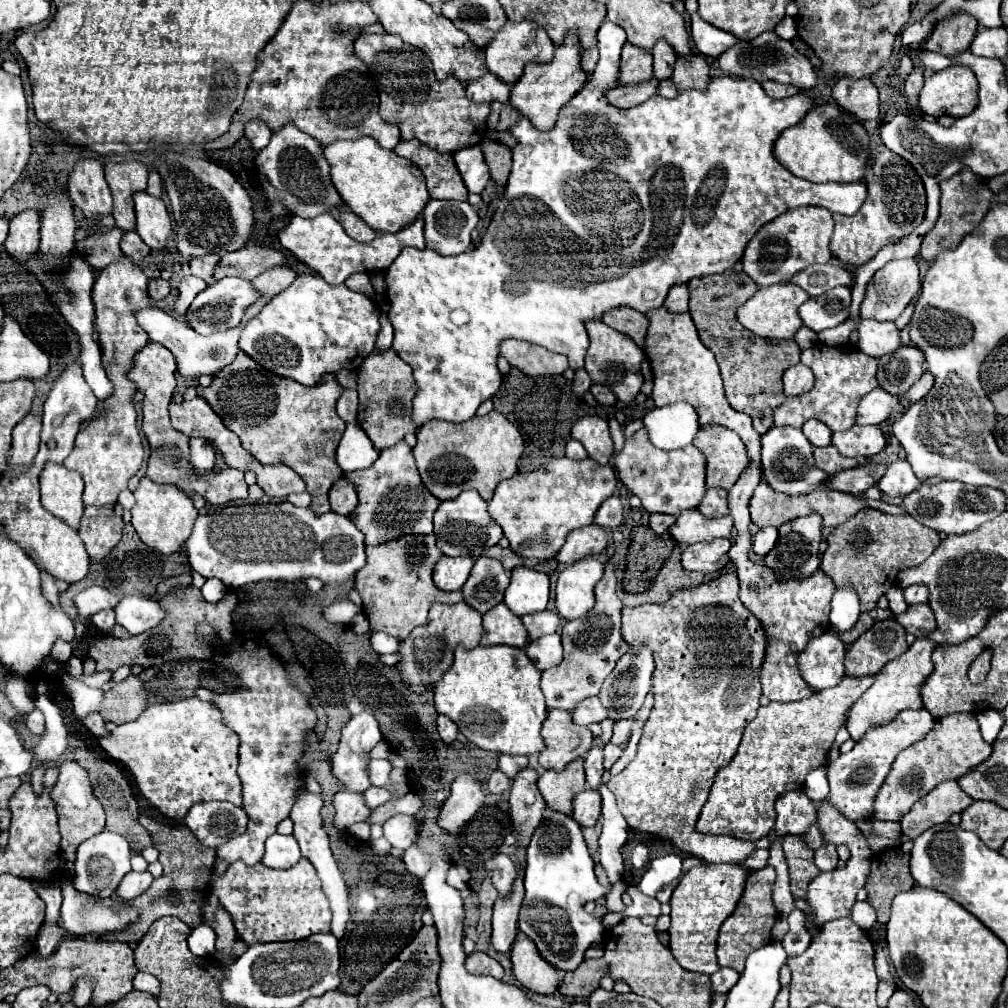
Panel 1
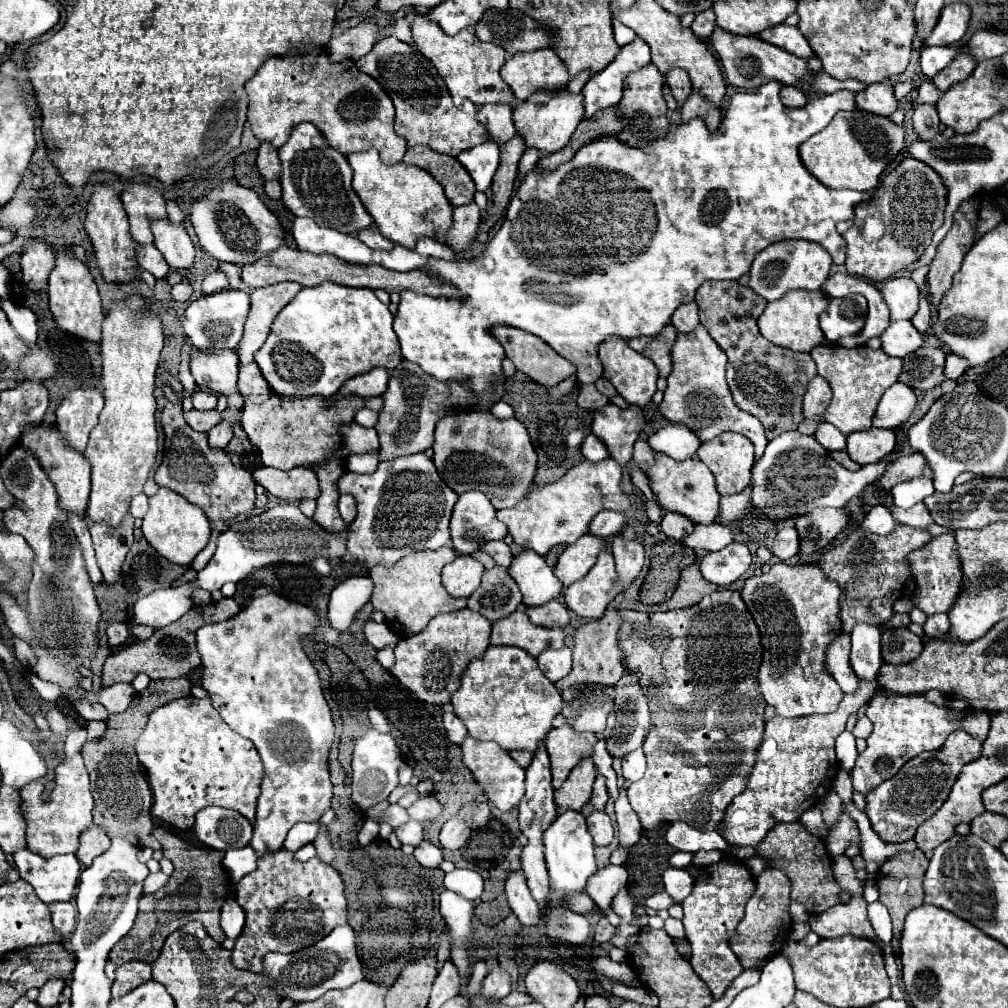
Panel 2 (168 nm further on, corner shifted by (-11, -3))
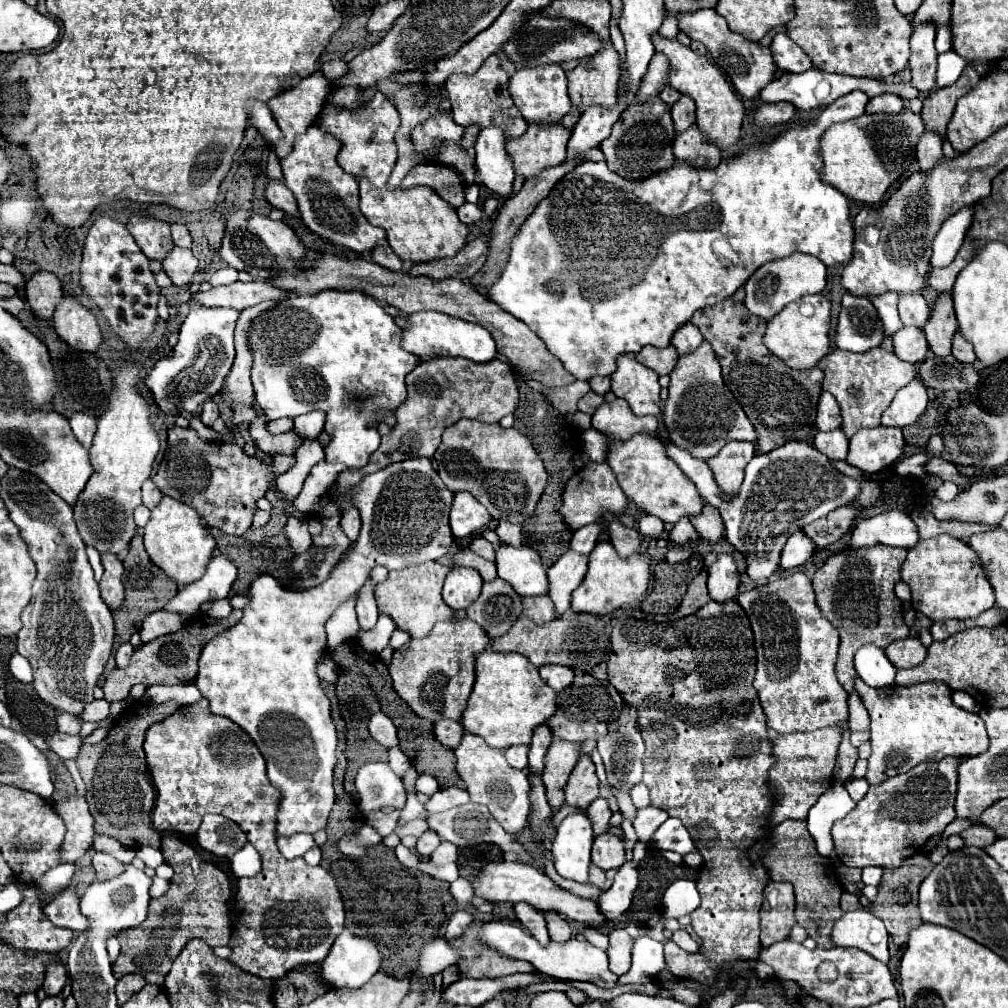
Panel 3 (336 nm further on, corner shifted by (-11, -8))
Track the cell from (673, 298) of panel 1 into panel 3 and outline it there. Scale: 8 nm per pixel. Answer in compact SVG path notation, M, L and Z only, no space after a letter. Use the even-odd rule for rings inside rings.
M691 322L683 324L671 338L671 344L677 348L679 354L693 352L701 342L703 342L703 336L701 336L699 328L695 324L691 324Z

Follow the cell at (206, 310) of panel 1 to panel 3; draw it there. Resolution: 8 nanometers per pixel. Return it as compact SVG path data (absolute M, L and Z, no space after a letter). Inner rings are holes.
M193 306L187 314L185 322L179 330L179 342L173 350L173 358L159 360L145 384L155 396L155 402L167 414L179 412L197 412L201 402L209 396L217 394L223 388L223 382L233 366L235 360L235 346L233 346L233 332L239 318L239 310L235 308L205 308Z

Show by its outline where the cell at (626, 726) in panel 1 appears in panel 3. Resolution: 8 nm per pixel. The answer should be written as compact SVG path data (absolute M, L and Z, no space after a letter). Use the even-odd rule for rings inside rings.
M637 782L635 788L631 788L631 798L633 798L635 808L649 806L649 788L643 782Z

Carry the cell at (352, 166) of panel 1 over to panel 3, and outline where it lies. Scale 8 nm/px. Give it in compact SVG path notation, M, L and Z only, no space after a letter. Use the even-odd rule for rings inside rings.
M359 178L361 184L361 212L365 218L387 232L387 242L401 260L431 262L439 258L455 256L467 242L467 226L459 222L455 208L451 208L435 190L427 186L415 188L373 188L367 178Z

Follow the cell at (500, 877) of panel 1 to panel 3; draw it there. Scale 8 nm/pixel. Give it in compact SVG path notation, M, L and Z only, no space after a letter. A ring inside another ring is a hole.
M517 902L513 906L519 922L541 942L541 944L547 944L549 942L549 934L547 934L547 928L545 928L545 918L541 912L537 912L533 906L529 906L527 902Z

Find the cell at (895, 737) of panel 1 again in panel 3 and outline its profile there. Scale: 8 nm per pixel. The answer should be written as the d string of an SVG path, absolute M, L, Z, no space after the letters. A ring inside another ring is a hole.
M859 676L855 678L855 690L861 696L865 708L869 710L871 716L871 748L873 754L869 756L869 766L867 766L867 774L865 780L875 786L881 784L885 780L889 780L891 776L903 774L909 768L917 766L919 762L929 762L929 760L939 760L945 756L977 756L983 750L987 750L989 746L989 736L985 732L985 724L977 714L965 712L963 708L957 708L951 702L951 690L945 684L915 684L915 686L887 686L887 688L871 688L867 686L863 680L859 680Z

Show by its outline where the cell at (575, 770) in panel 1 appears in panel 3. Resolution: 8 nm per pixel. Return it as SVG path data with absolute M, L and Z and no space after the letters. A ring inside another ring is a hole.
M583 754L565 786L565 804L585 810L599 796L599 780L589 754Z

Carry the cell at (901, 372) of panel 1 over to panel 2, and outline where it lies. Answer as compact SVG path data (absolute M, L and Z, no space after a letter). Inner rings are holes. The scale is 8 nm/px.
M921 347L903 359L901 383L917 391L927 391L945 381L943 377L945 353L935 347Z

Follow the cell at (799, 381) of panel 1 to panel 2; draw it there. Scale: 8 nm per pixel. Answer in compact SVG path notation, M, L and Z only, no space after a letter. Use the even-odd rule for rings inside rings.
M813 377L807 385L805 401L803 401L803 413L807 419L821 421L823 413L827 411L827 405L831 403L831 387L823 377Z

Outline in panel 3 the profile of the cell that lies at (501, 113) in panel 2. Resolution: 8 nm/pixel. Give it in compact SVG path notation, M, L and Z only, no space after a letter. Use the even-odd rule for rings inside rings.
M499 126L481 128L475 142L475 168L489 190L501 196L511 194L515 170L505 150L505 134Z

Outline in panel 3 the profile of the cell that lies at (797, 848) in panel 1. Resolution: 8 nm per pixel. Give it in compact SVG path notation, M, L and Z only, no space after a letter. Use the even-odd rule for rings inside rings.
M785 820L779 826L771 828L769 848L763 856L763 866L769 872L771 880L791 882L795 888L795 918L801 926L807 928L809 936L817 942L819 948L833 948L829 934L831 922L843 916L839 908L839 898L843 894L843 886L837 878L835 864L831 858L821 856L815 850L815 840L811 838L805 820Z

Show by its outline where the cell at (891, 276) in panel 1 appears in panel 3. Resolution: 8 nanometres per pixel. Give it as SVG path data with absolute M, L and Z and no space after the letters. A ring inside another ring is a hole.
M919 292L899 296L899 316L903 324L923 328L929 314L931 314L931 308Z

